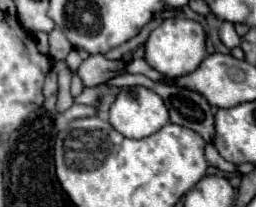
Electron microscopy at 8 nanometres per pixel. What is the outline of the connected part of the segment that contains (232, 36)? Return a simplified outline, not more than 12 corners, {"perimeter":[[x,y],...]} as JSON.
{"perimeter":[[234,25],[220,27],[220,39],[228,49],[240,45]]}

